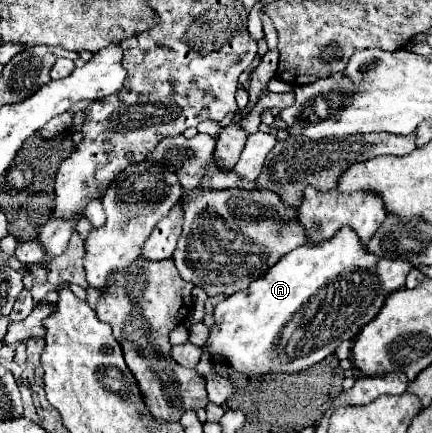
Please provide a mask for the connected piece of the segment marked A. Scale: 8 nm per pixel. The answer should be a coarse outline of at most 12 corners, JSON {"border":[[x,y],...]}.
{"border":[[343,227],[215,305],[205,349],[301,373],[413,267]]}

